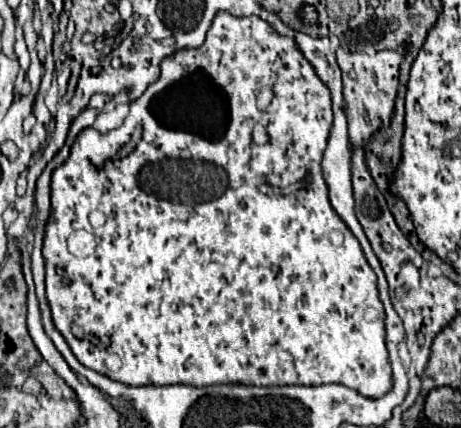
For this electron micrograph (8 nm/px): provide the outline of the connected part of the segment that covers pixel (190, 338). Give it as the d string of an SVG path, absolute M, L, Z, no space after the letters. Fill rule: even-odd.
M218 12L208 34L206 34L206 42L196 48L196 50L182 50L182 52L176 52L172 54L170 58L166 58L162 62L162 72L160 72L160 78L156 82L152 82L146 92L134 100L130 104L130 114L126 116L124 124L112 132L98 132L94 128L86 128L80 132L78 140L74 142L72 146L72 152L68 156L68 160L54 170L52 174L52 196L50 196L50 202L52 202L52 218L46 226L46 236L44 236L44 248L42 248L42 254L44 254L44 260L46 260L46 296L48 296L48 302L50 302L50 310L52 310L52 320L54 320L54 326L60 330L60 334L66 338L68 346L72 348L74 356L88 368L96 370L96 372L102 372L118 382L124 382L124 384L132 384L132 386L138 386L138 384L194 384L194 386L210 386L210 384L226 384L226 382L242 382L242 384L258 384L258 386L282 386L282 384L330 384L330 382L336 382L336 384L344 384L352 390L358 390L360 394L364 396L370 396L370 398L378 398L382 394L386 394L390 388L392 388L392 370L390 370L390 362L388 362L388 350L386 350L386 344L384 344L384 306L378 298L378 288L376 288L376 274L374 270L370 268L370 264L366 262L364 258L364 252L358 244L358 240L354 238L354 234L348 230L346 224L342 224L340 216L330 208L330 200L328 200L328 188L326 188L326 182L322 178L322 170L320 170L320 160L322 160L322 152L328 144L328 136L330 136L330 128L332 128L332 108L330 108L330 94L328 94L328 88L322 84L322 80L316 76L312 64L298 52L296 44L292 38L288 36L278 36L274 32L268 30L268 24L262 22L260 18L256 16L248 16L248 18L236 18L236 16L230 16L228 12ZM262 88L270 88L274 92L274 100L272 104L268 106L266 112L260 112L258 106L256 106L256 98L258 98L258 92ZM256 122L262 122L268 130L268 136L270 136L270 142L266 146L256 146L254 140L252 140L252 128ZM304 176L310 176L310 182L308 184L296 184L298 180L302 180ZM92 210L102 210L108 220L102 228L92 228L90 222L88 222L88 214ZM78 228L84 228L84 230L90 230L92 234L96 234L96 254L88 256L88 258L76 258L68 252L66 248L66 238L70 236L72 230L78 230ZM74 328L82 328L84 336L76 336L74 334Z

